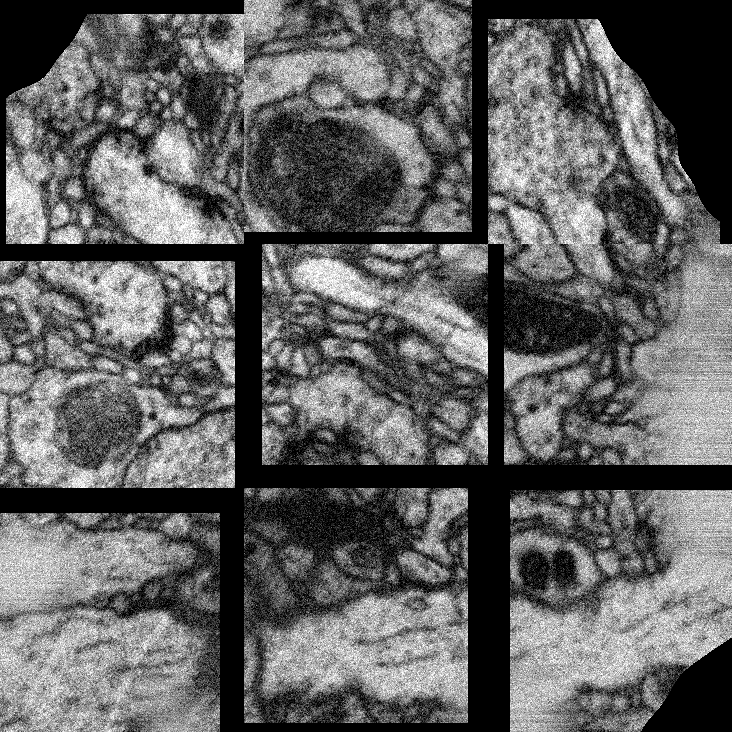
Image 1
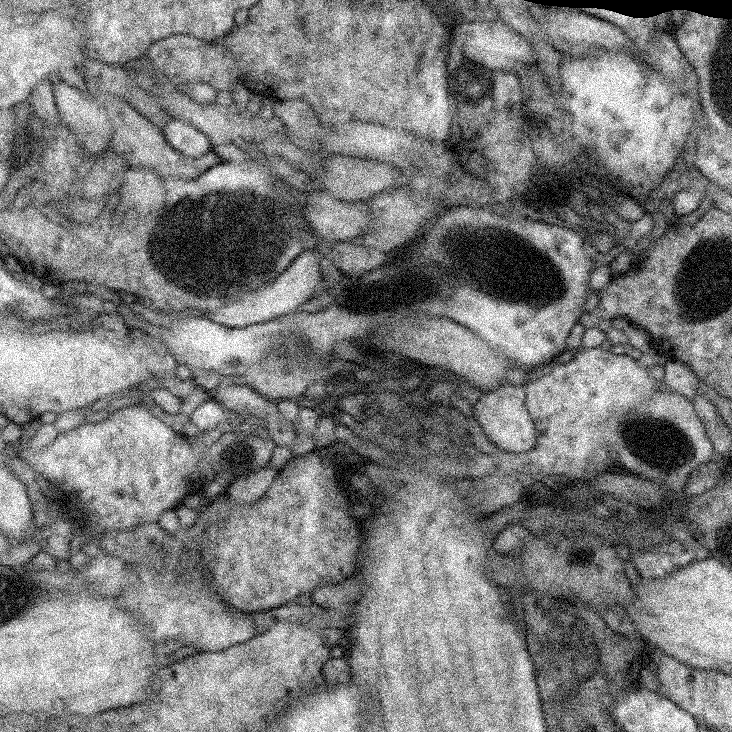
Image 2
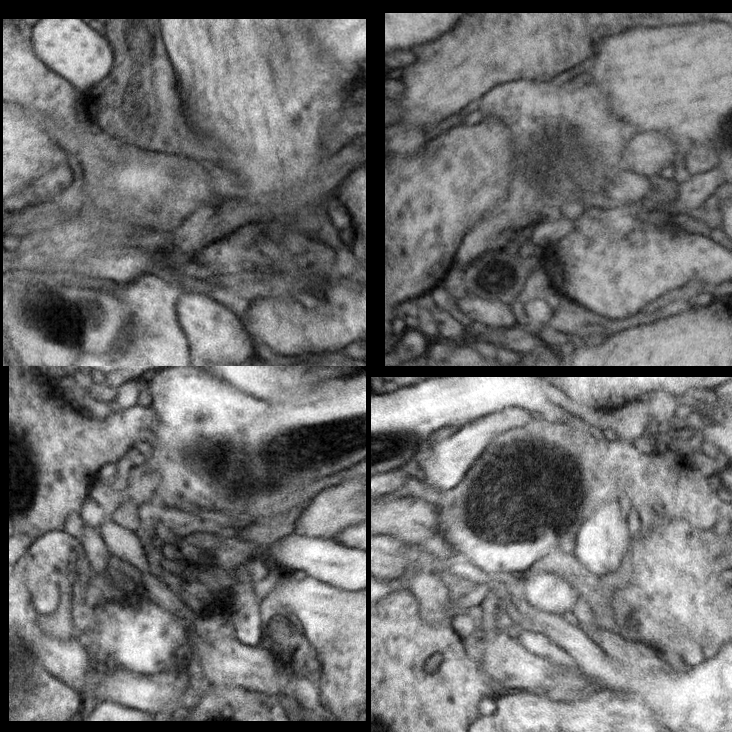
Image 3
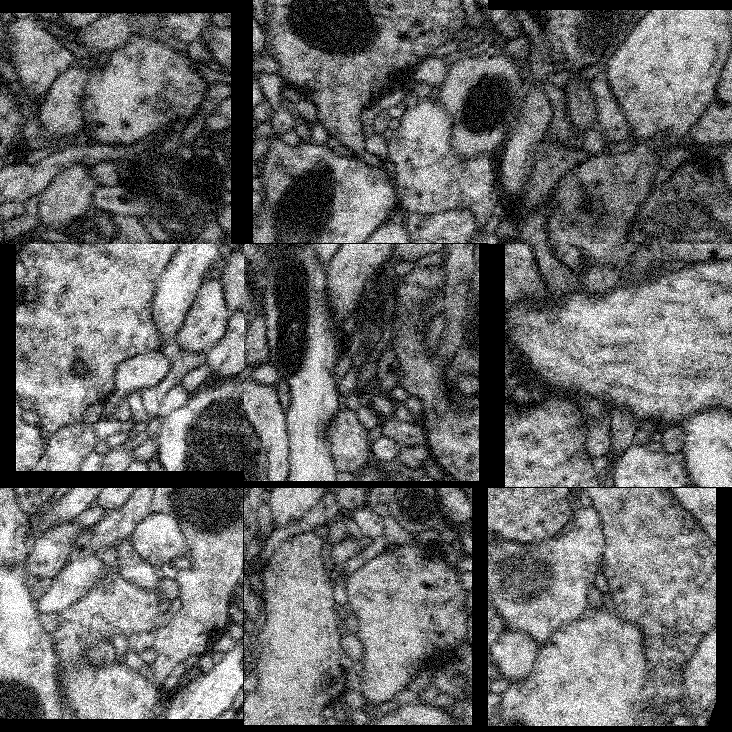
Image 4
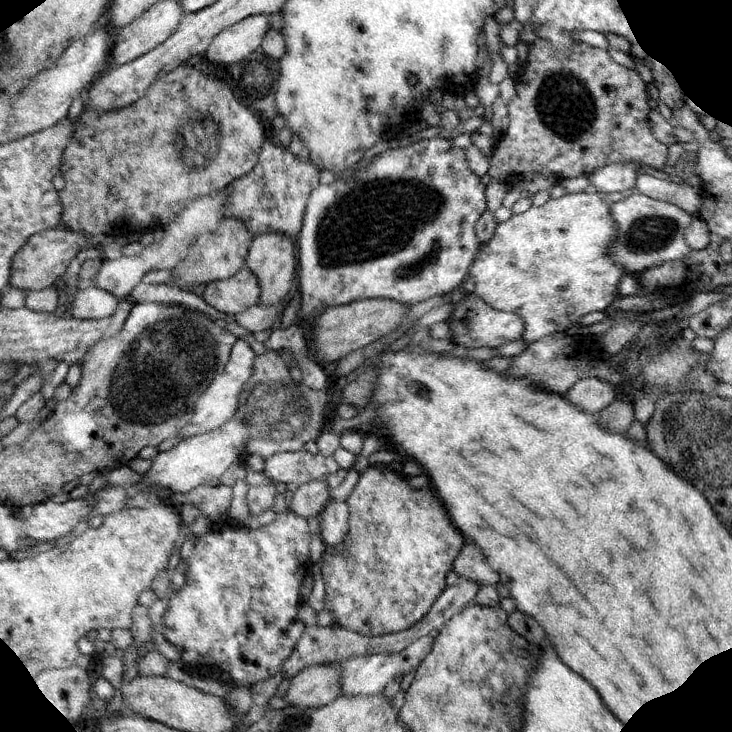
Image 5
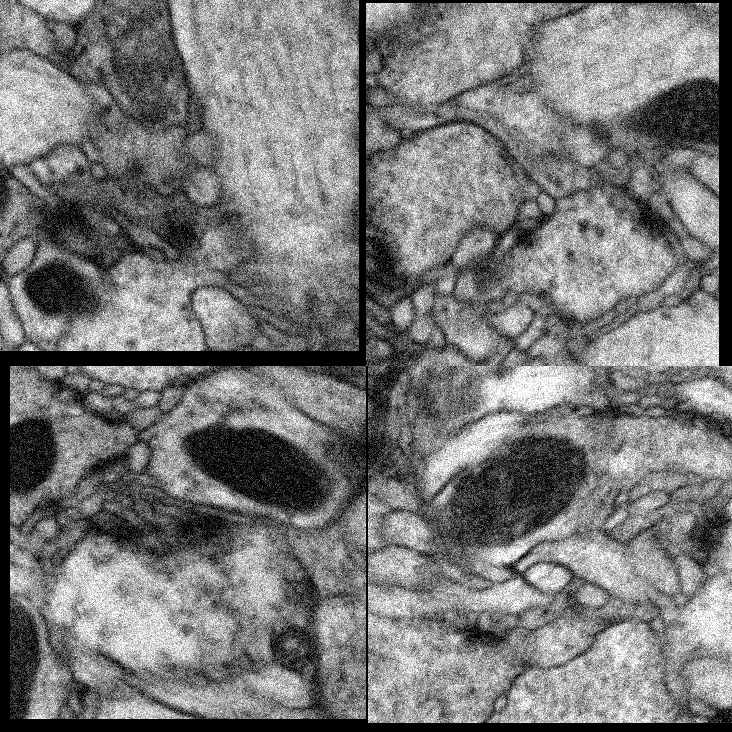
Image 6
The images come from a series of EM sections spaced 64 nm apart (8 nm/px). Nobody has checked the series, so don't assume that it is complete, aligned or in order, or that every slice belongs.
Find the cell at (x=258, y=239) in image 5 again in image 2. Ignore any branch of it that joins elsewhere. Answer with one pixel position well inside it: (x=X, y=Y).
(x=396, y=214)

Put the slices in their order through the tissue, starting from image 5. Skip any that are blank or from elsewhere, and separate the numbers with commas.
5, 6, 2, 4, 3, 1

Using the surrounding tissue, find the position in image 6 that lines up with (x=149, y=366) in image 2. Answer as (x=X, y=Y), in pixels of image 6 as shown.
(x=573, y=362)

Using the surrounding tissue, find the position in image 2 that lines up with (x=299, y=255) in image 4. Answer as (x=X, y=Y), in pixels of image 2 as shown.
(x=461, y=288)

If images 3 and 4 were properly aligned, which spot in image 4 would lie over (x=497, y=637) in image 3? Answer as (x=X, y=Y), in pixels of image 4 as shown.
(x=98, y=434)

